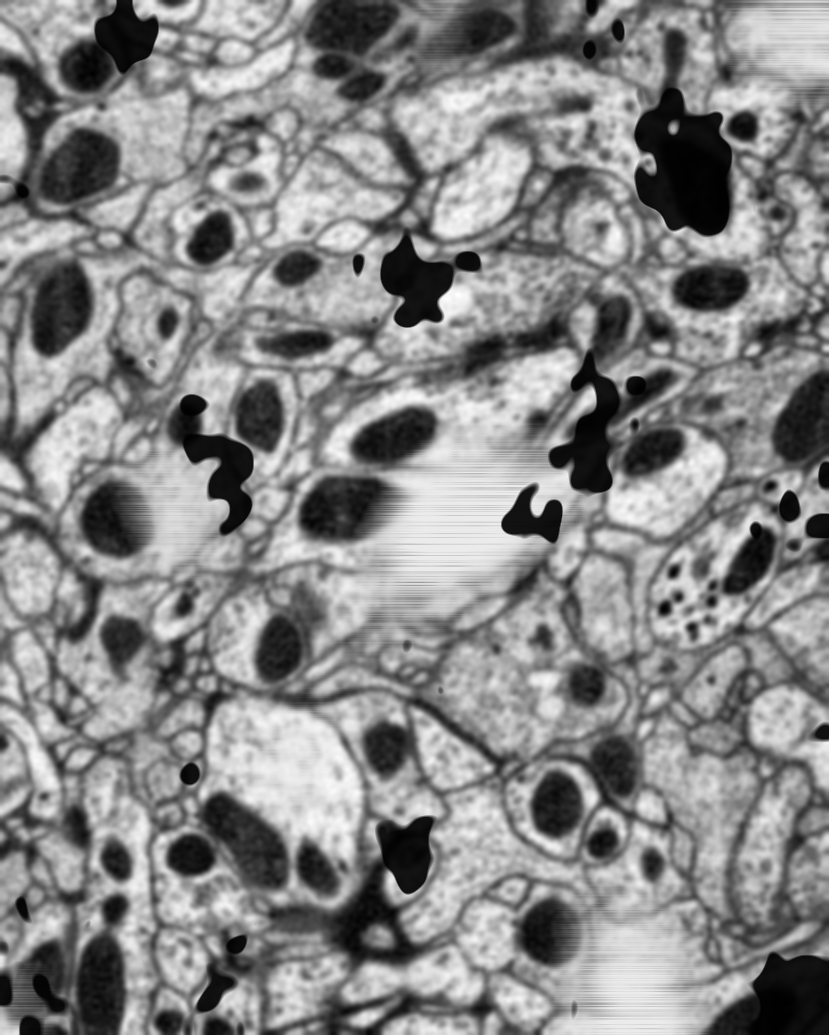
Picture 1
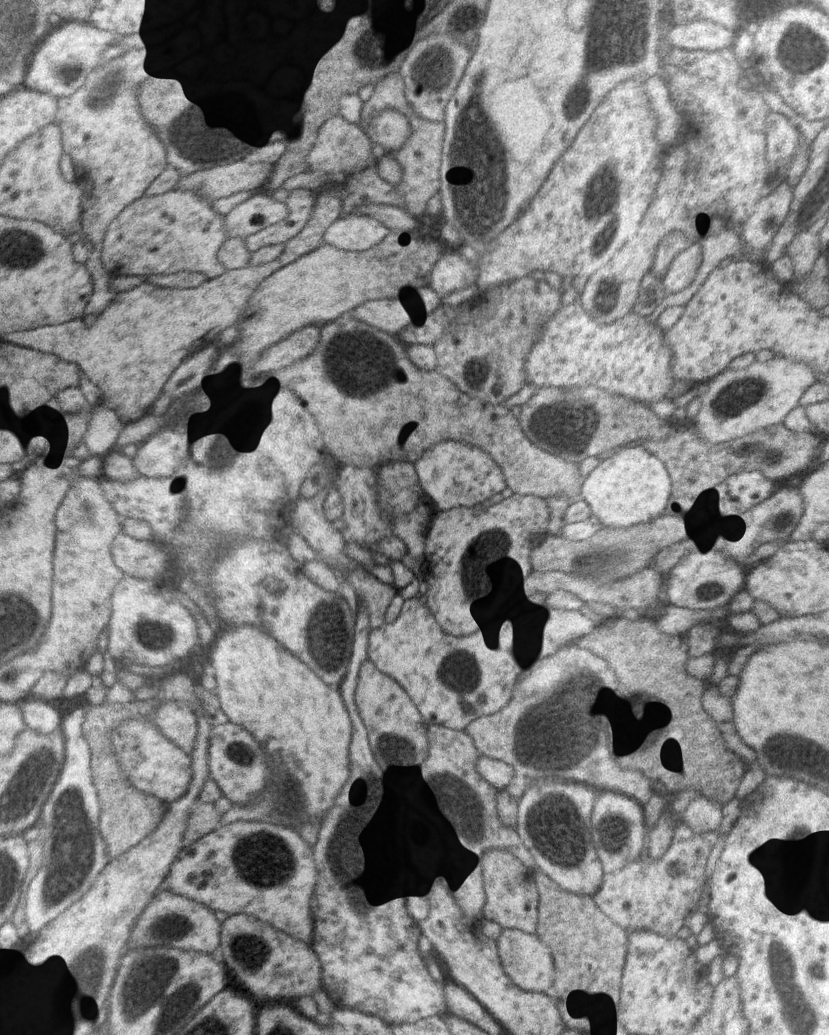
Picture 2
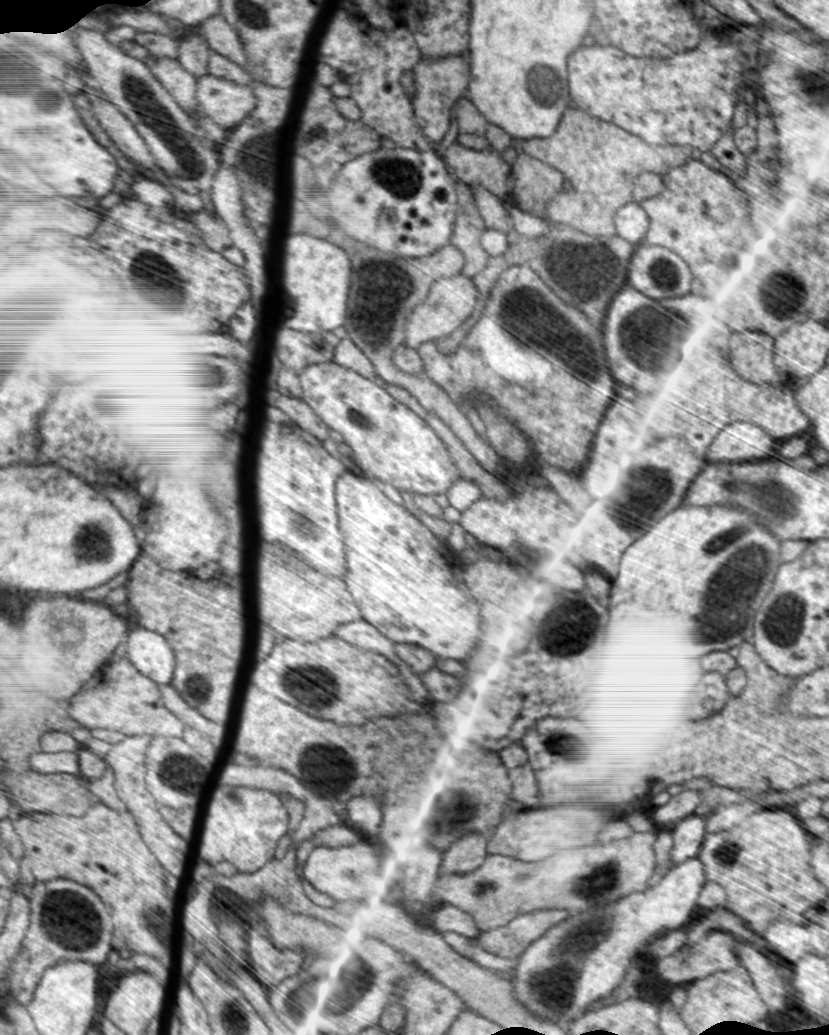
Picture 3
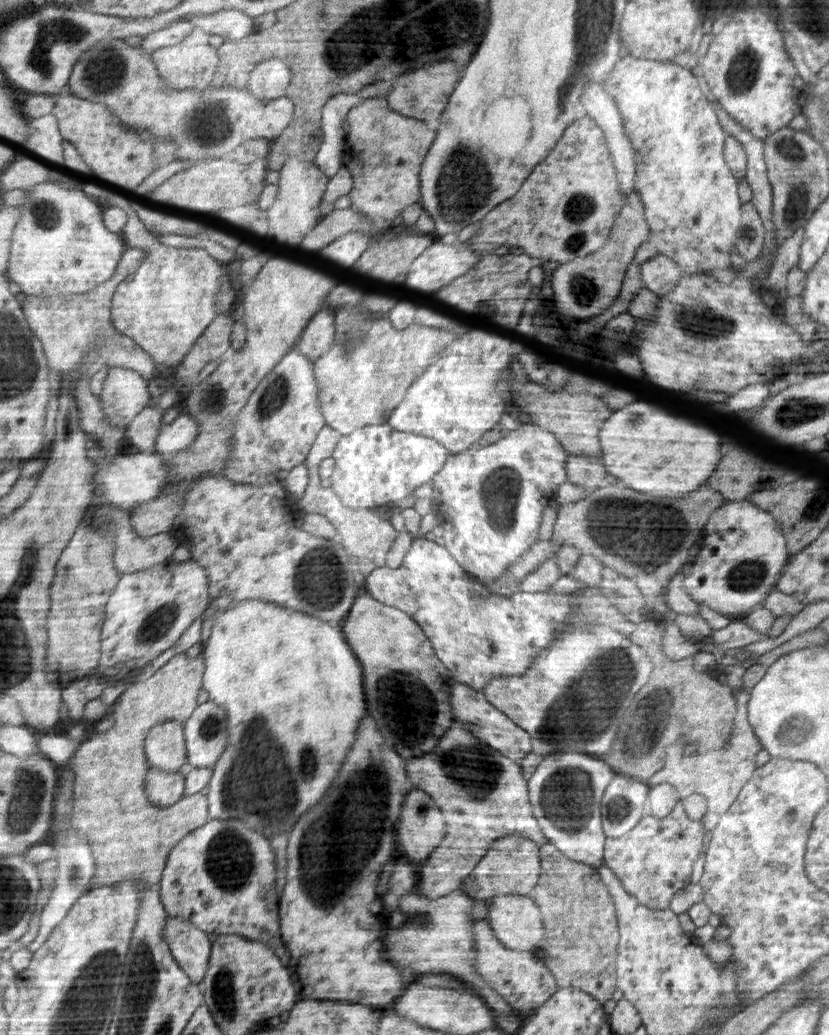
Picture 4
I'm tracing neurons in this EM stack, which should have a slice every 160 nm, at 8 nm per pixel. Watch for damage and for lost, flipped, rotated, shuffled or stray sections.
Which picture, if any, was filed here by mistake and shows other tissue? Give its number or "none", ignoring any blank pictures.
none

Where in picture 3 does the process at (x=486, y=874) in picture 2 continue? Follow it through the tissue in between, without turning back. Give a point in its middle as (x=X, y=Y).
(x=752, y=355)

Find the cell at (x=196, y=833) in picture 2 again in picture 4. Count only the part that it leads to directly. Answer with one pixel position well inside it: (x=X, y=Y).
(x=128, y=839)

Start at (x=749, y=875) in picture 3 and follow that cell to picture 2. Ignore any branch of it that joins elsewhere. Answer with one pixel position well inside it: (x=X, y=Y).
(x=8, y=795)

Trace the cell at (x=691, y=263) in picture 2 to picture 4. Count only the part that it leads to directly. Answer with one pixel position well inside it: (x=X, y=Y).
(x=660, y=275)

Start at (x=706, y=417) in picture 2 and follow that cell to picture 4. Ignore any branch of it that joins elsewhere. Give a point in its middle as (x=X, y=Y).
(x=814, y=409)

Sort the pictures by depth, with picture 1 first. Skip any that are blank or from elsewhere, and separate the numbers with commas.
1, 3, 4, 2

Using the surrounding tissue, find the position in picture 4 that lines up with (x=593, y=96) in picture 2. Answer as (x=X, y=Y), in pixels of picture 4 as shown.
(x=578, y=107)

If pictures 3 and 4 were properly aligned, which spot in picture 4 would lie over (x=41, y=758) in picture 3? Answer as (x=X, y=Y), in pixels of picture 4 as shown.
(x=268, y=100)

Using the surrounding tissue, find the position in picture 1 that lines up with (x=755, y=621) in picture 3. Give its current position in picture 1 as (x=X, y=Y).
(x=212, y=831)

